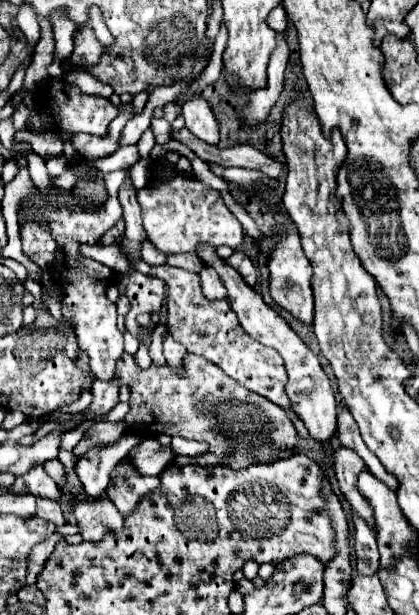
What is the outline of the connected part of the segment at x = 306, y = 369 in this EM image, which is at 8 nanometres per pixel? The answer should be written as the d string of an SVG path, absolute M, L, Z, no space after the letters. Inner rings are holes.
M203 246L197 250L197 256L207 264L207 266L213 266L217 270L217 274L221 276L223 284L227 286L227 292L229 292L229 302L233 306L233 310L237 312L237 318L241 322L241 326L245 328L245 332L249 336L253 336L255 340L259 340L261 344L265 346L273 346L275 350L279 350L281 358L285 360L285 368L287 368L287 374L289 374L289 382L285 386L285 392L287 396L291 398L293 402L293 412L305 422L309 434L313 436L313 440L321 442L321 444L327 444L333 436L335 436L335 428L337 428L337 422L335 422L335 410L337 410L337 402L335 402L335 396L333 396L333 390L329 386L329 378L325 376L317 356L303 344L303 340L289 328L289 324L283 320L283 316L269 308L263 298L245 284L245 280L241 280L241 276L229 268L221 258L217 258L215 254L215 248L213 246Z

